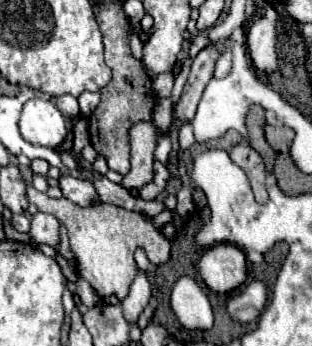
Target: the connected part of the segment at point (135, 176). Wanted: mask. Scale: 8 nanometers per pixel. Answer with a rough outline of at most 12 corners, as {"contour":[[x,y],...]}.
{"contour":[[153,122],[131,128],[131,170],[121,186],[141,188],[153,180]]}

